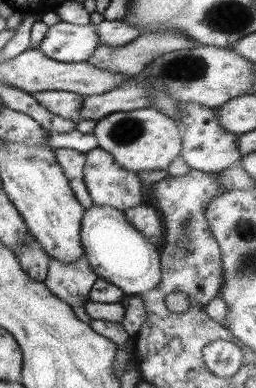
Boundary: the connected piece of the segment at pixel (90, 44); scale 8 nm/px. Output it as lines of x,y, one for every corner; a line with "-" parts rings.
60,20
48,26
38,50
59,63
82,63
98,45
94,24
76,25

